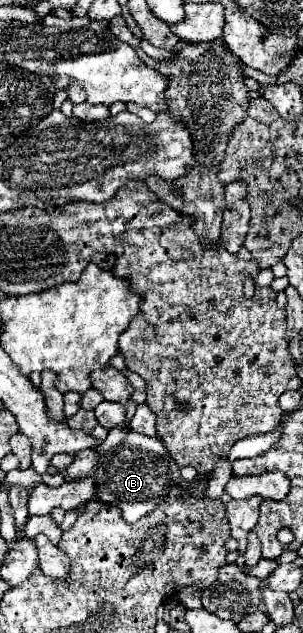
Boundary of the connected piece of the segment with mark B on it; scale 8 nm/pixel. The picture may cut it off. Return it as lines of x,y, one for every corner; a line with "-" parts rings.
130,431
112,451
100,457
94,479
98,485
98,501
118,505
128,523
134,523
150,513
164,499
164,495
170,493
170,485
180,485
182,481
180,467
172,461
162,441
134,431

